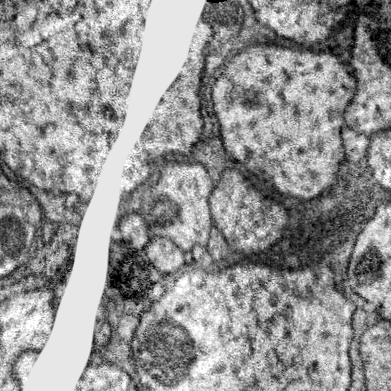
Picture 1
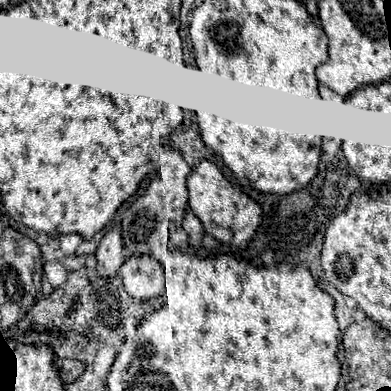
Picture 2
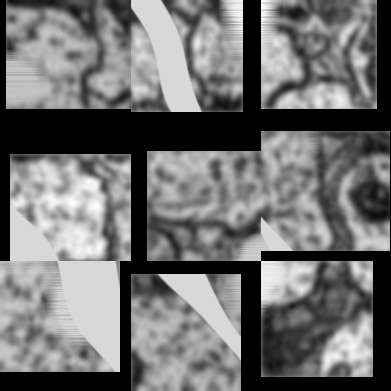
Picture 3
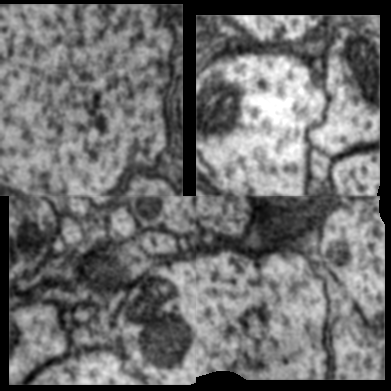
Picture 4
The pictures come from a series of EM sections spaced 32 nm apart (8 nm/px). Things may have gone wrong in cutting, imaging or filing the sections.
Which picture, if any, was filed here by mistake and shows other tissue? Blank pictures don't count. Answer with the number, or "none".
none

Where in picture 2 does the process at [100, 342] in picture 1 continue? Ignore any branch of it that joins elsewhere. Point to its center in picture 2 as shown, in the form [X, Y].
[71, 370]

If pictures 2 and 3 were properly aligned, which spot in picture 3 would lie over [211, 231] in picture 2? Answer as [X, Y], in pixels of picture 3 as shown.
[211, 89]

